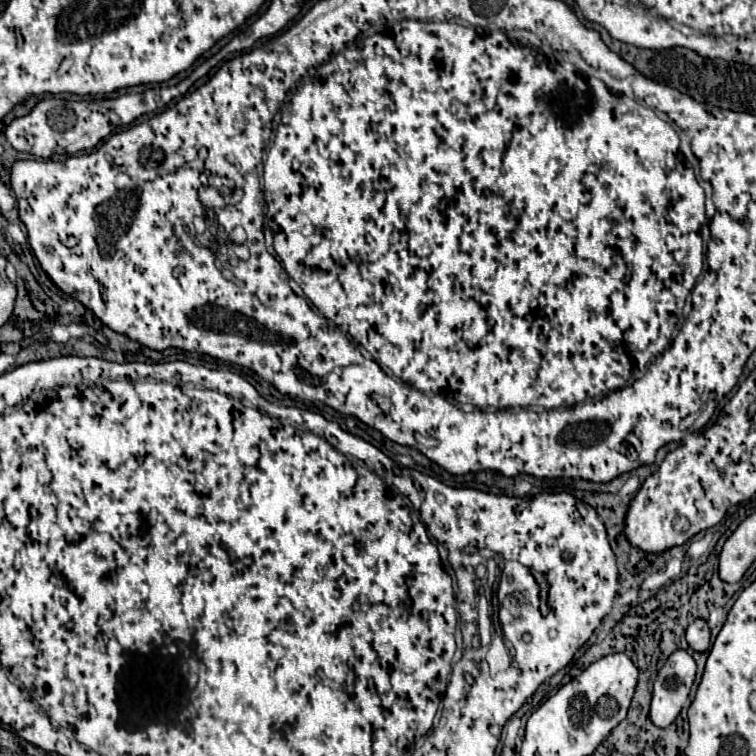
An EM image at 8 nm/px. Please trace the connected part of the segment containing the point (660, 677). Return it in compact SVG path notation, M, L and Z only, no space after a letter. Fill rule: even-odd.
M674 651L654 679L650 721L656 727L668 727L678 717L688 699L696 677L696 661L688 651Z

